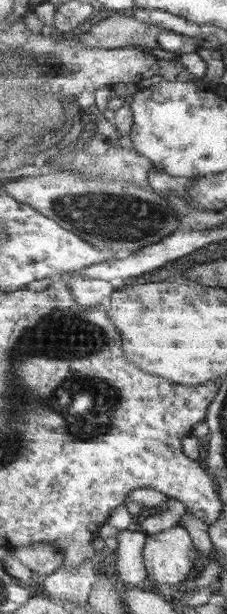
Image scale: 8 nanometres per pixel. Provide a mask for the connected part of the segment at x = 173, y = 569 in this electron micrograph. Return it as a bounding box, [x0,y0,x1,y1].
[144,524,199,589]

